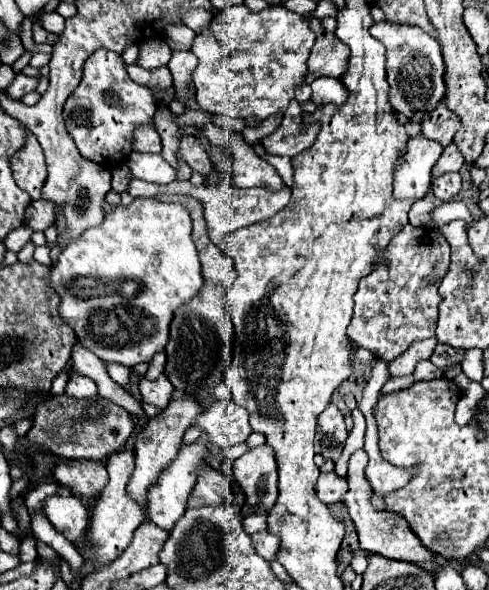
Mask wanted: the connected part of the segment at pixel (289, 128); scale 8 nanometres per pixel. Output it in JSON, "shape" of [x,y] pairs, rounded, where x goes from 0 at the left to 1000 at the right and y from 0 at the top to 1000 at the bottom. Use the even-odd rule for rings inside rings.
{"shape":[[[607,171],[591,175],[591,185],[583,188],[583,202],[575,208],[575,215],[554,225],[550,232],[538,236],[538,249],[550,263],[587,263],[587,266],[603,266],[607,259],[616,259],[620,253],[636,249],[644,239],[644,225],[648,215],[632,215],[628,222],[616,222],[616,198],[620,188],[611,181]]]}

